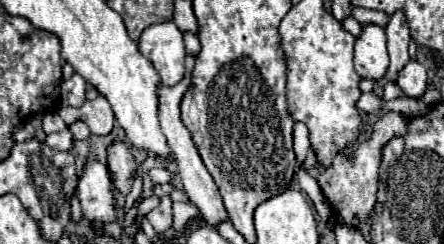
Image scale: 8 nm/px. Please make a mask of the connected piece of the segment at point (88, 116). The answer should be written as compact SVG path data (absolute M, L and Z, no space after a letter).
M98 95L94 101L84 101L80 107L62 109L62 119L68 125L74 121L84 121L94 135L108 135L114 125L112 107L102 95Z

